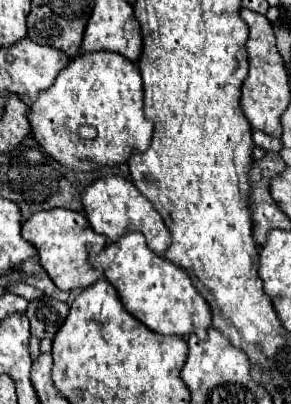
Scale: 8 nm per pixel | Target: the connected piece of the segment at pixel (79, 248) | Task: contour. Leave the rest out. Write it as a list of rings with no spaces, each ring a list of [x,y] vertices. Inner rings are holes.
[[[48,209],[34,213],[24,225],[22,225],[22,237],[32,243],[38,249],[40,265],[50,275],[54,285],[60,291],[72,291],[72,289],[86,289],[98,279],[102,279],[102,273],[94,269],[88,261],[88,249],[92,241],[96,239],[96,233],[92,231],[88,219],[84,213],[72,211],[72,209]]]

